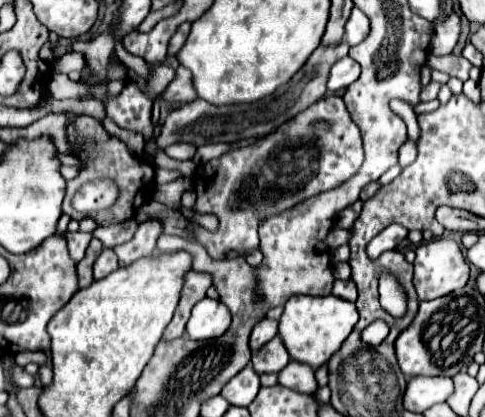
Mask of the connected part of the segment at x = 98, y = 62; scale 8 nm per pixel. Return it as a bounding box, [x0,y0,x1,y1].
[72,32,114,76]

